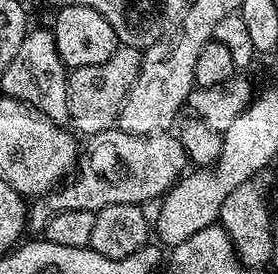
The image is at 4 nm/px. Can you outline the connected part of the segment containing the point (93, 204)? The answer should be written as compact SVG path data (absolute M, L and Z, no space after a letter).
M112 128L105 132L97 132L86 139L85 149L77 163L77 169L73 177L66 184L58 187L54 192L42 195L30 203L27 212L27 230L41 232L61 212L92 212L101 208L109 208L109 204L133 204L143 206L154 200L162 199L172 186L180 179L188 169L189 159L183 151L183 143L174 133L162 134L130 134L118 128Z

